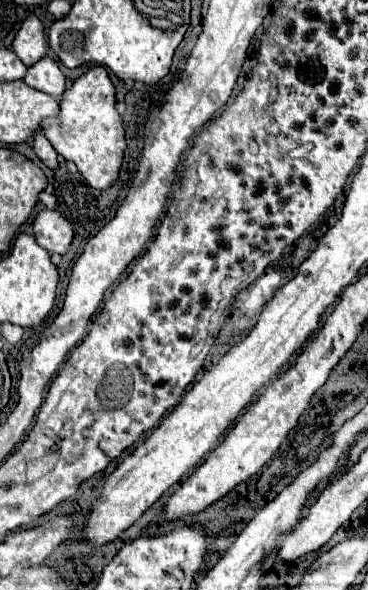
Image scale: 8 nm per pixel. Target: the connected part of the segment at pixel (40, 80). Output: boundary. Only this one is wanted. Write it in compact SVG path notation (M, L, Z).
M43 56L33 66L29 66L23 80L31 88L41 90L41 92L47 92L47 94L51 94L55 98L61 98L61 94L67 88L65 74L57 66L57 62L53 58L49 58L49 56Z

